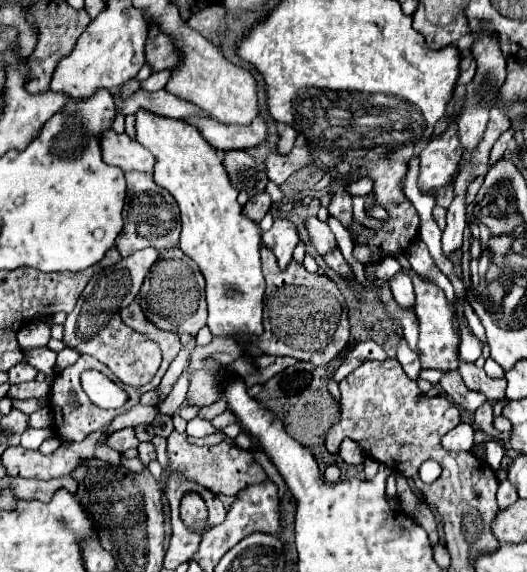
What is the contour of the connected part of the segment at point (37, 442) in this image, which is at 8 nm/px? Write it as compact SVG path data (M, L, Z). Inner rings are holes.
M28 428L21 436L20 445L23 448L37 450L44 440L53 437L52 429Z

